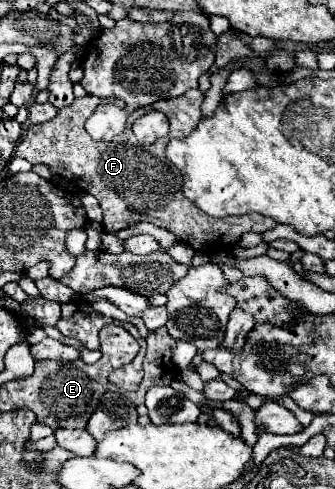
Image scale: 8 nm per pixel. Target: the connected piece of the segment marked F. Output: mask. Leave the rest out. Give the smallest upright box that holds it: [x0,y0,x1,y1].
[16,89,276,255]

